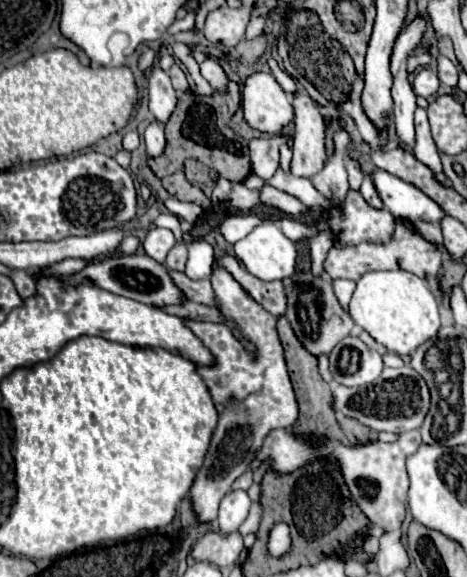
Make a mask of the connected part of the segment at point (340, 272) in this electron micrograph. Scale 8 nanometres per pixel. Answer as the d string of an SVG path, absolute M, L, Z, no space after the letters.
M360 243L358 247L332 247L326 261L324 271L336 279L352 279L357 282L365 273L373 270L402 269L398 261L392 257L384 244Z

